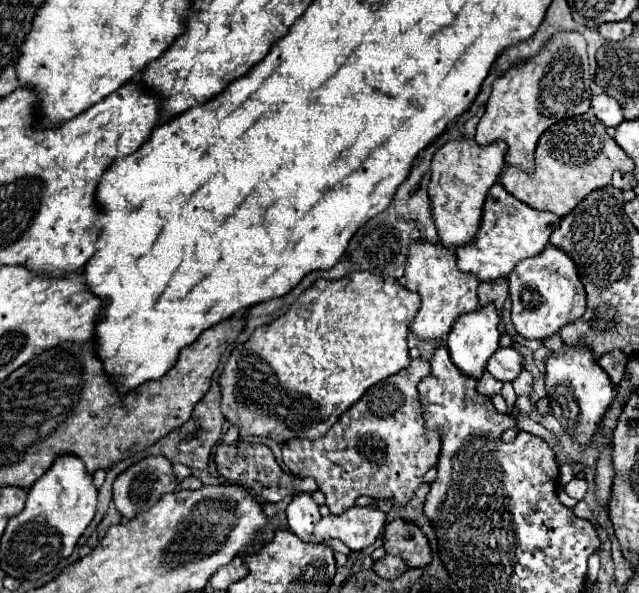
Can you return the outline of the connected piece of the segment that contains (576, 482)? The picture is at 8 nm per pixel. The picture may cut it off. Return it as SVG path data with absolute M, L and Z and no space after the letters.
M574 478L574 480L570 480L570 482L564 486L564 490L568 492L568 496L572 496L572 498L576 498L576 500L582 500L584 494L586 494L586 490L588 490L588 482L582 480L582 478Z

